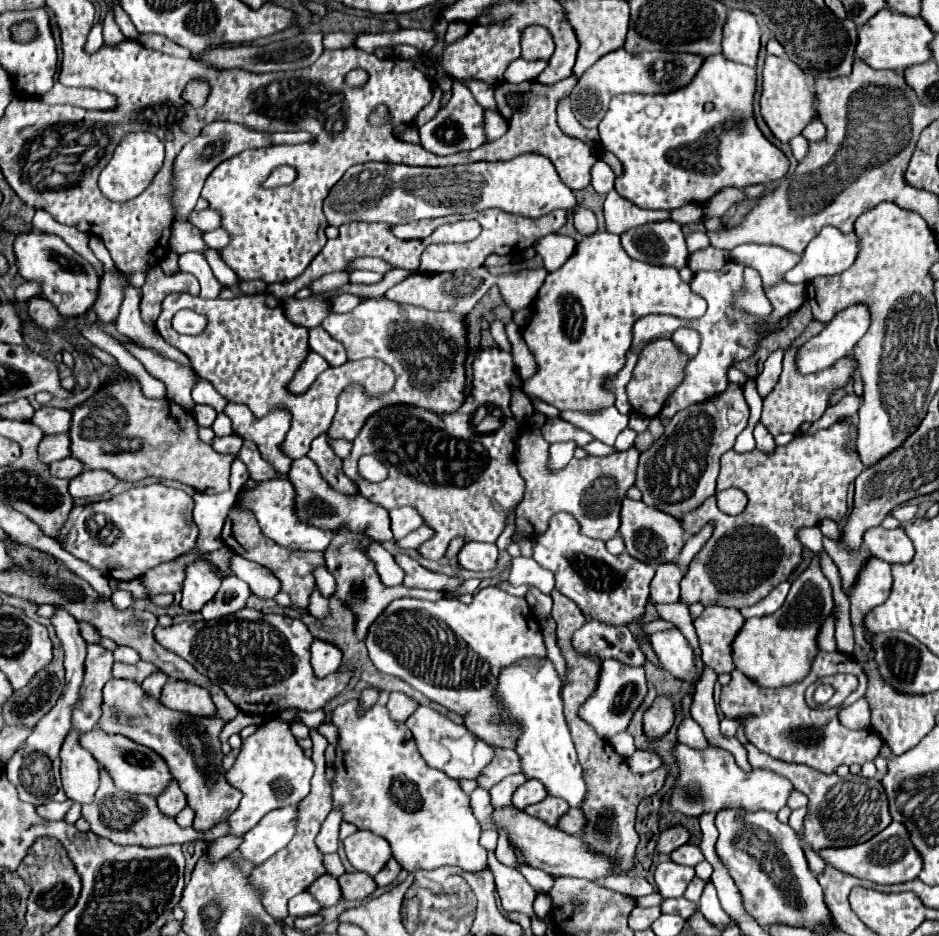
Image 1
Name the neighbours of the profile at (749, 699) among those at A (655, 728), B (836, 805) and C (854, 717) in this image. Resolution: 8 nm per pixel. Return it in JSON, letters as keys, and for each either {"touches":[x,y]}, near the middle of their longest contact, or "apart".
{"A":"apart","B":{"touches":[788,761]},"C":{"touches":[848,727]}}

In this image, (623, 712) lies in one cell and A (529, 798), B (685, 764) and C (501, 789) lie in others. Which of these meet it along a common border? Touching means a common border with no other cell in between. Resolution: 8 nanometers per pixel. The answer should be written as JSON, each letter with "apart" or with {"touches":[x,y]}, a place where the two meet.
{"A":"apart","B":"apart","C":"apart"}

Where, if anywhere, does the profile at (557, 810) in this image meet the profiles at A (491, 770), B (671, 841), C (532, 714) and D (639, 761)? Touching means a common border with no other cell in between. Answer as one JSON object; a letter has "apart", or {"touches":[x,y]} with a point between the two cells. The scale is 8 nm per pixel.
{"A":"apart","B":"apart","C":{"touches":[560,797]},"D":"apart"}

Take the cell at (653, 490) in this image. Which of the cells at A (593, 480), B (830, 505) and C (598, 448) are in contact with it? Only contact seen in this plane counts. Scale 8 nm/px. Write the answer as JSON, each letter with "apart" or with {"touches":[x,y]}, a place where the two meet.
{"A":{"touches":[636,468]},"B":{"touches":[718,468]},"C":"apart"}

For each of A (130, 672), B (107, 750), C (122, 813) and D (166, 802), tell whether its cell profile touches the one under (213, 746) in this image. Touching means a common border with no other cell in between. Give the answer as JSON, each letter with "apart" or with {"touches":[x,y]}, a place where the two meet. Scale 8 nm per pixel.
{"A":{"touches":[126,679]},"B":{"touches":[141,745]},"C":{"touches":[207,828]},"D":{"touches":[181,789]}}

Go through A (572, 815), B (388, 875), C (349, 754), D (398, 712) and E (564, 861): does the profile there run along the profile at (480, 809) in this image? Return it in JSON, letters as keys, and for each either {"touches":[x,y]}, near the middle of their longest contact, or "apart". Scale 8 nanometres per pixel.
{"A":"apart","B":"apart","C":{"touches":[473,813]},"D":"apart","E":{"touches":[490,818]}}

